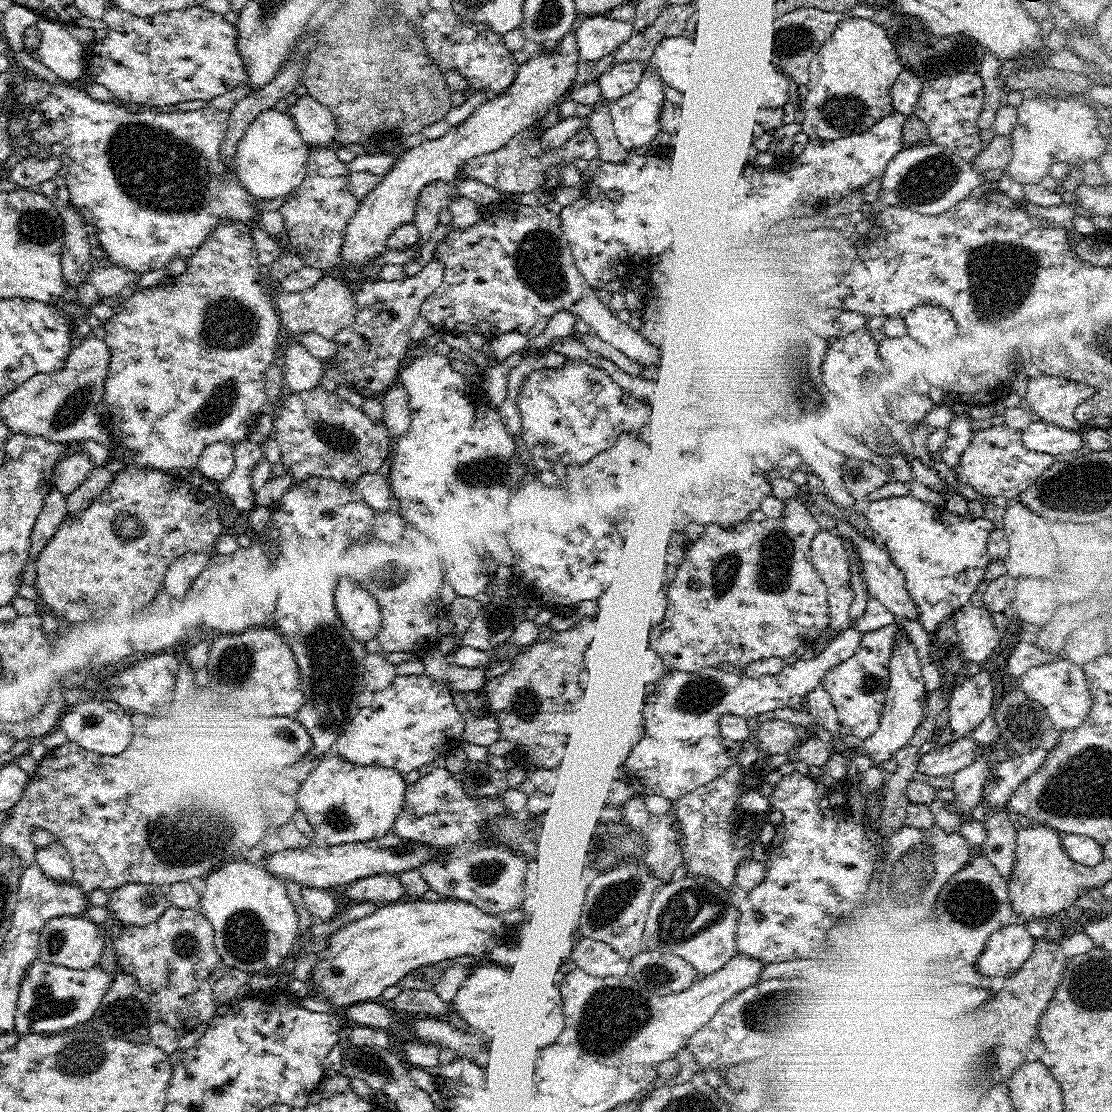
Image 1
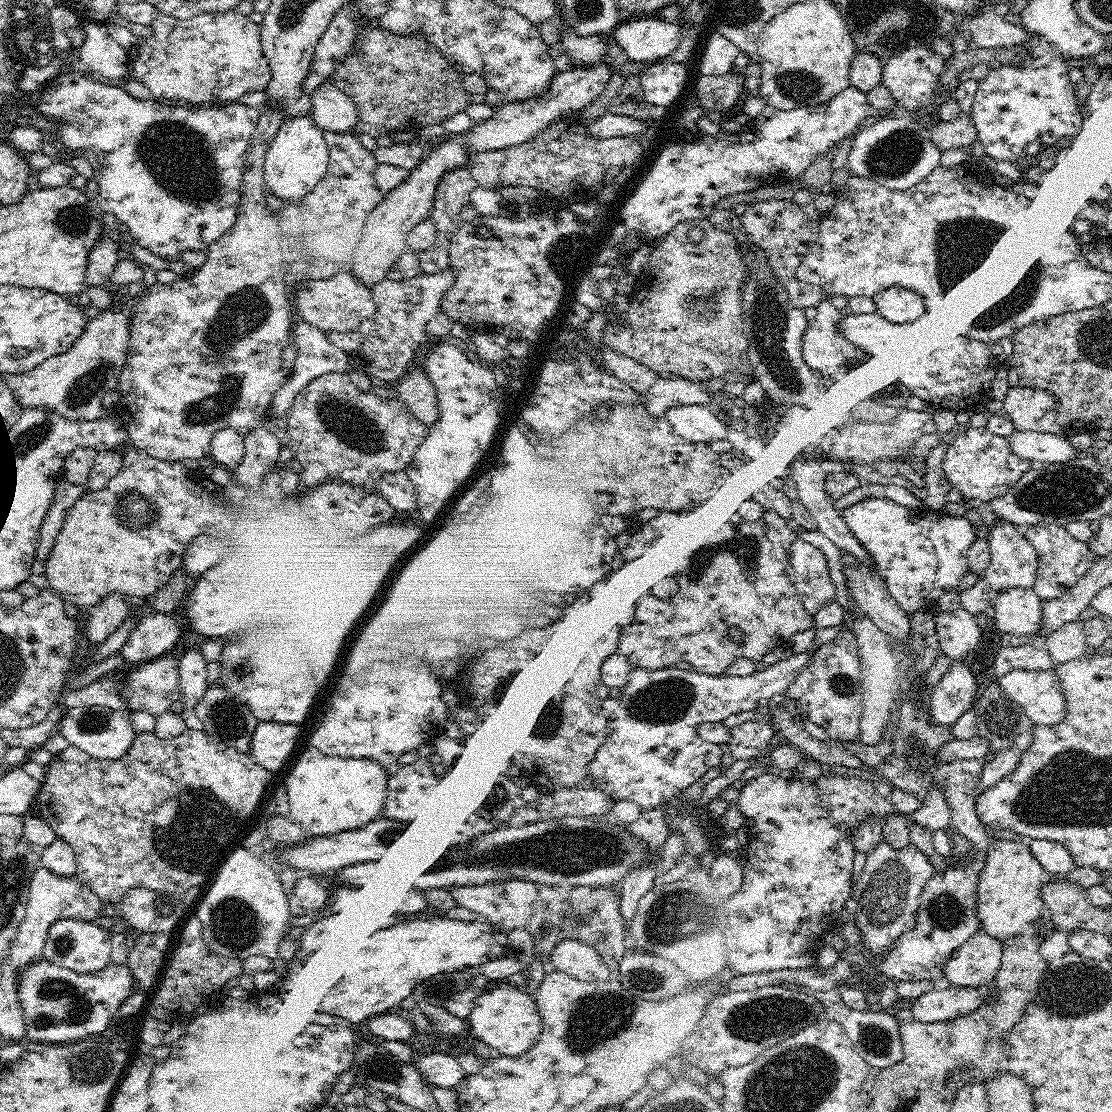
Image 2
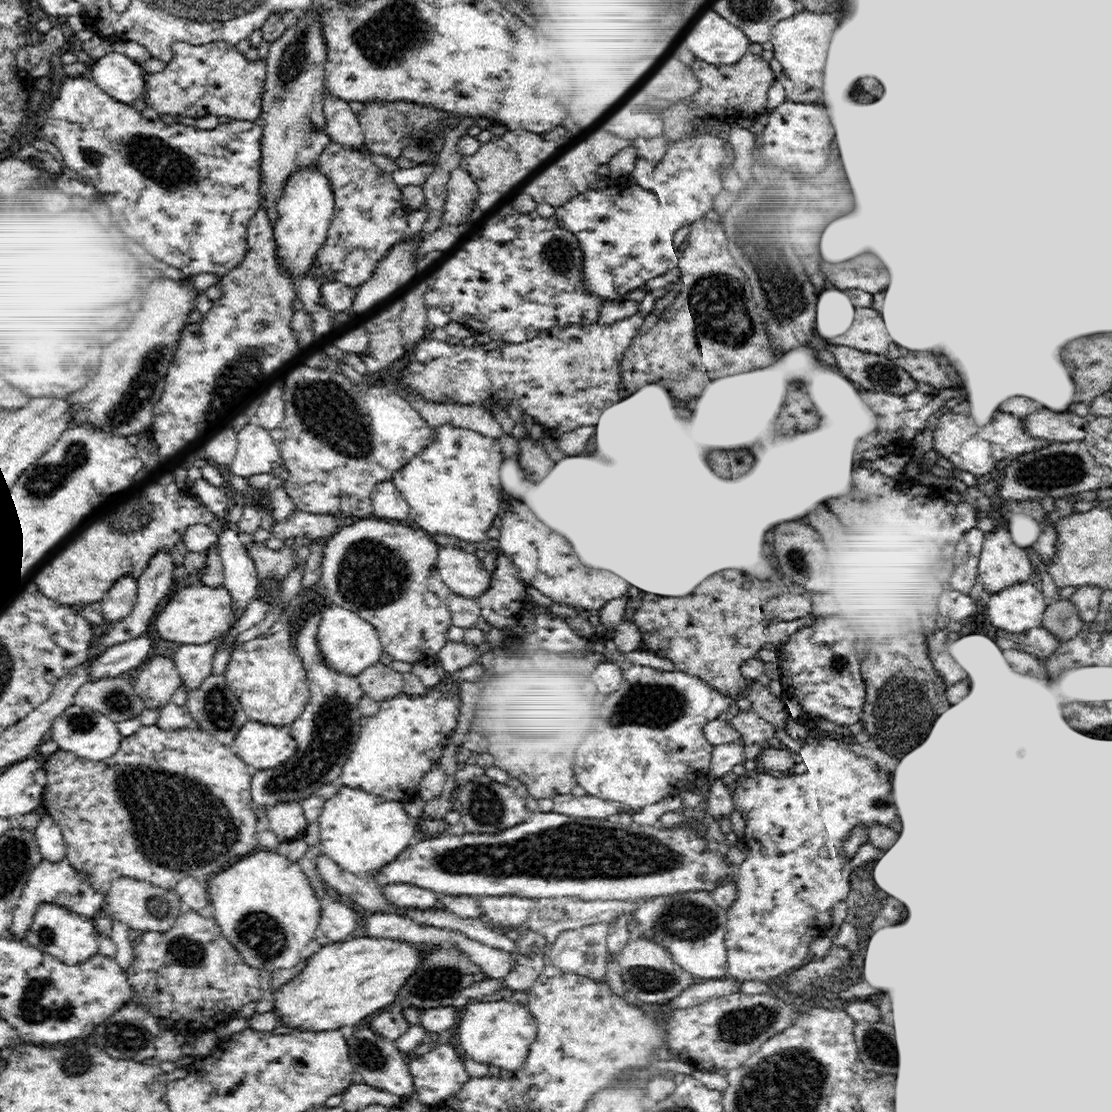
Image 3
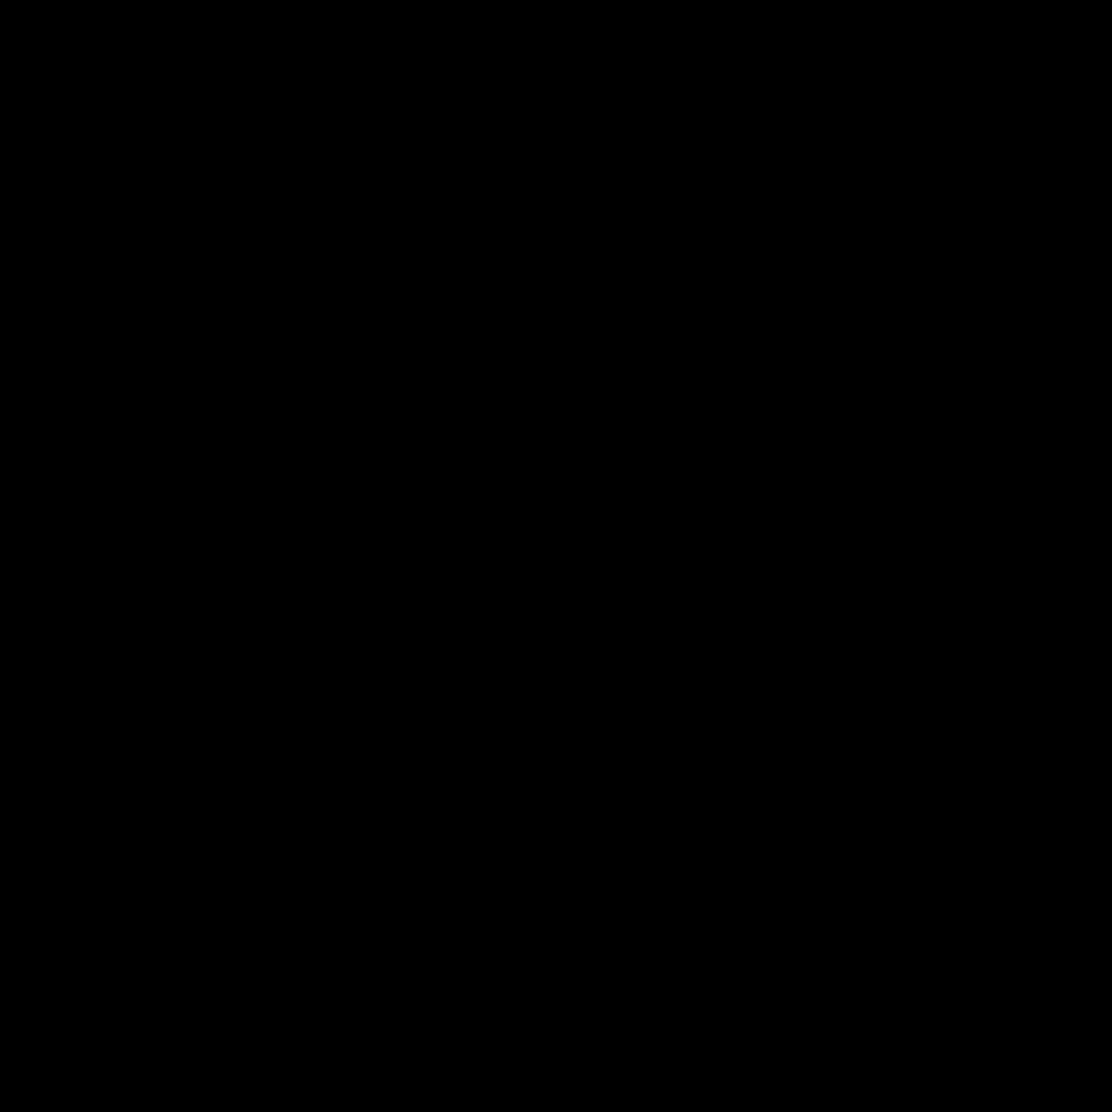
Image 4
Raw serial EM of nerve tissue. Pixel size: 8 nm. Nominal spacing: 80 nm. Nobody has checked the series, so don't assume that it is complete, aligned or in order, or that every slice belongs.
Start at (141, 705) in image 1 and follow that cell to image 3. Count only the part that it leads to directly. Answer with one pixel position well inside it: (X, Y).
(158, 680)

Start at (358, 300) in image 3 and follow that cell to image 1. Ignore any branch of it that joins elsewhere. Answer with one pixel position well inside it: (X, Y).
(539, 83)

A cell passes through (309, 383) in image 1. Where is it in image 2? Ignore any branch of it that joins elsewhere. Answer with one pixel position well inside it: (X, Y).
(316, 356)

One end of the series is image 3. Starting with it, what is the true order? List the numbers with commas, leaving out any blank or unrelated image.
3, 2, 1

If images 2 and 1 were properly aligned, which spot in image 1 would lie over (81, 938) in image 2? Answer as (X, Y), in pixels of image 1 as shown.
(72, 929)

